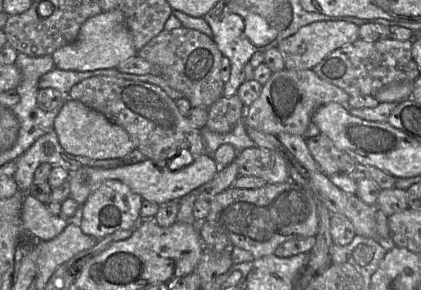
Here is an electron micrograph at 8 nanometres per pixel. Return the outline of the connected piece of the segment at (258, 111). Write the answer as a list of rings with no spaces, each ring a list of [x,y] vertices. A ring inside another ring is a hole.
[[[284,68],[273,72],[268,81],[262,85],[259,97],[246,108],[244,123],[246,127],[275,136],[284,132],[304,136],[312,122],[314,112],[320,106],[334,102],[348,108],[349,97],[346,91],[322,80],[312,69]]]

